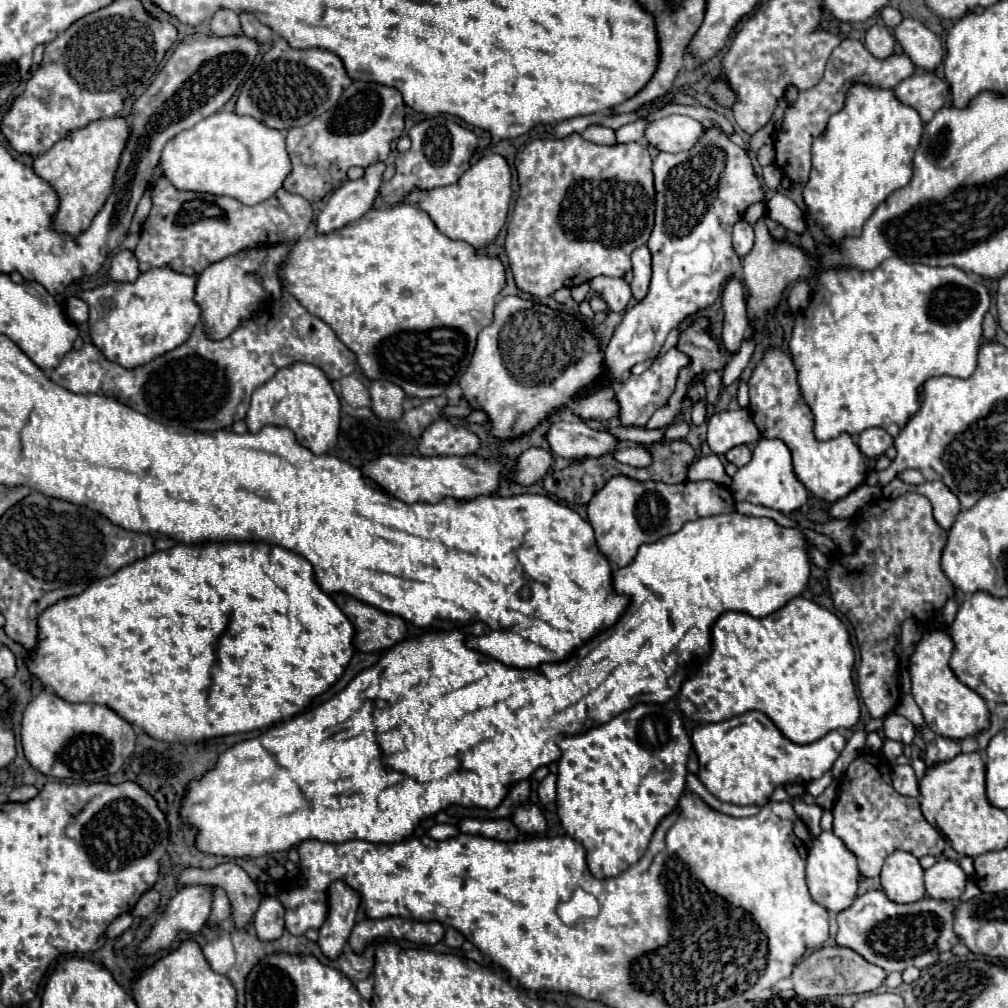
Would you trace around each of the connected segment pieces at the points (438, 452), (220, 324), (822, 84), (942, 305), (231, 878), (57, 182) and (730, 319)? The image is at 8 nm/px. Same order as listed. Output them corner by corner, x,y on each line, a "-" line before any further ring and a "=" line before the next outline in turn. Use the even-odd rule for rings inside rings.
448,420
430,424
420,438
418,450
424,456
468,456
478,448
478,436
464,426
454,426
=
256,246
234,256
228,256
220,262
210,264
196,284
194,300
202,308
202,320
206,324
208,336
214,340
226,338
244,318
250,318
260,304
266,300
266,290
262,286
262,264
266,260
266,248
=
844,38
840,42
840,46
836,46
834,52
830,54
822,80
814,88
800,92
796,102
786,110
784,126
778,132
776,144
774,144
776,146
776,164
790,176
792,182
806,184
808,174
810,174
810,146
824,132
828,118
842,108
848,86
852,82
866,82
874,88
894,88
904,78
912,76
914,72
916,72
916,66
912,66
912,62
908,62
908,56
904,52
900,52
900,54
894,52
888,58
876,58
868,52
868,48
860,40
=
890,258
872,272
850,268
822,272
812,302
798,316
790,340
802,396
814,414
816,438
830,440
842,432
854,436
872,426
896,436
908,418
918,412
920,388
928,378
942,374
968,378
976,370
982,320
988,306
988,290
956,266
932,268
=
232,862
220,864
212,870
200,870
200,868
186,868
180,874
180,884
214,884
226,890
230,904
234,908
234,922
236,928
244,928
248,920
258,910
260,892
258,886
250,880
250,876
=
100,118
80,130
72,130
72,134
56,142
46,154
34,158
34,172
48,180
60,196
60,208
54,220
54,228
58,232
76,236
84,232
92,218
102,210
108,194
112,192
120,154
124,152
124,142
128,142
128,120
=
730,276
726,280
722,292
722,310
724,310
724,328
722,328
722,344
732,354
738,352
740,342
748,330
746,318
746,302
744,302
744,284
740,278

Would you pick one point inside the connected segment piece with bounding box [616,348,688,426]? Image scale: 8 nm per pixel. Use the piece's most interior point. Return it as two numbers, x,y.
639,396

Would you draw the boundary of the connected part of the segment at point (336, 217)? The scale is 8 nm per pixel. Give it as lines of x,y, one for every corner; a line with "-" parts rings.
376,162
366,168
364,178
344,182
328,200
324,210
316,218
316,232
330,234
332,230
340,230
340,226
352,224
360,220
374,204
380,184
384,164

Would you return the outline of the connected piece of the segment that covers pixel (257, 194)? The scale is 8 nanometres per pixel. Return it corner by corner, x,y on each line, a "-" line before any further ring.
224,110
200,120
194,128
168,140
162,150
160,166
162,174
178,190
230,196
246,206
268,200
278,188
282,188
292,170
284,134
280,130
268,128
252,116
238,116

